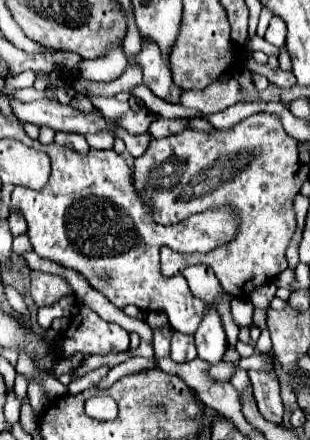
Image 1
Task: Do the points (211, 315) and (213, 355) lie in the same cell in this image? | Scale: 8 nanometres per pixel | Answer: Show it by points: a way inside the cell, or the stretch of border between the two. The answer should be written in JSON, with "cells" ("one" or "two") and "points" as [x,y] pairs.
{"cells":"one","points":[[214,335]]}

